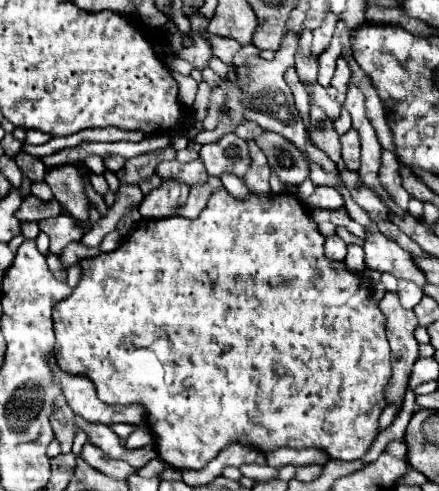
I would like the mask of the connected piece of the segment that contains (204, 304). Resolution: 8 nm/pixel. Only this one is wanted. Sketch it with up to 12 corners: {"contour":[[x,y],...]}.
{"contour":[[295,195],[81,261],[55,359],[159,457],[361,459],[385,315]]}

